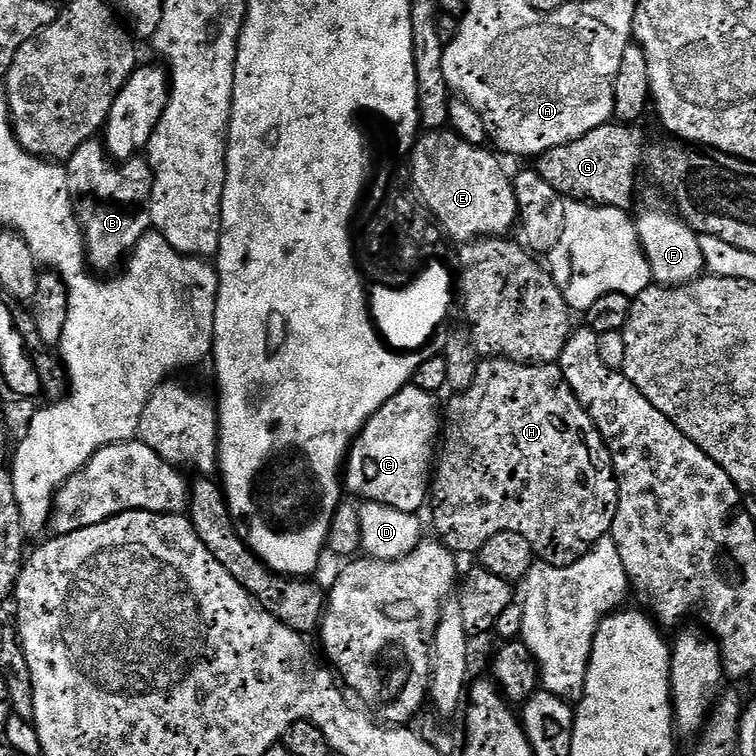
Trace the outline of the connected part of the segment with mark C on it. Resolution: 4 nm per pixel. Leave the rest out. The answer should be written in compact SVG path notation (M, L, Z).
M415 386L402 389L394 398L384 402L356 436L348 450L348 459L342 469L342 484L359 499L373 504L385 504L403 512L421 511L430 496L430 477L434 472L434 453L438 448L438 437L442 432L442 412L436 409L437 397L433 393Z

